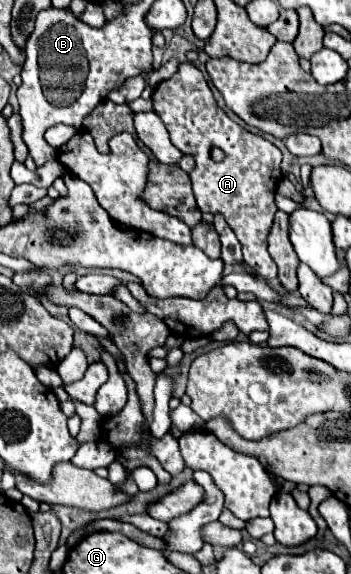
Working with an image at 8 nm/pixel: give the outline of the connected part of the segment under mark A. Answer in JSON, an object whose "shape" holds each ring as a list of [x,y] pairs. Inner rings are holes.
{"shape":[[[191,62],[179,64],[177,72],[169,80],[157,84],[153,94],[153,110],[165,122],[171,142],[183,154],[195,156],[197,166],[189,176],[201,212],[221,212],[243,246],[245,264],[267,280],[275,278],[277,266],[267,252],[265,236],[269,236],[269,228],[277,212],[273,196],[281,178],[281,150],[263,136],[253,134],[233,122],[217,106],[203,72]],[[213,146],[225,152],[221,162],[211,158]]]}

